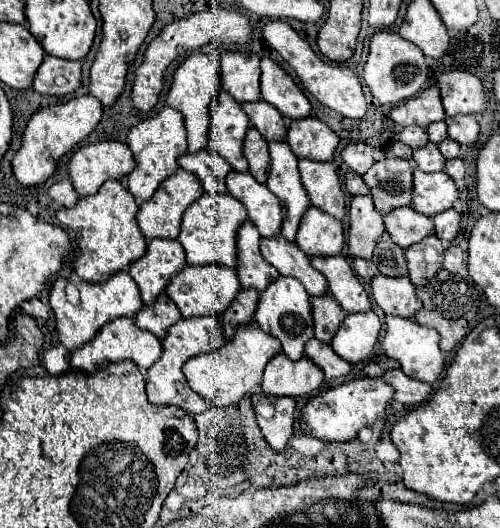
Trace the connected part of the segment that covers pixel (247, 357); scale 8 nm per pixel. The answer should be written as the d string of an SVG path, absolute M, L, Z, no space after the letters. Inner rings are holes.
M249 321L249 327L251 329L237 329L237 333L227 339L227 345L221 345L221 349L191 357L183 365L183 373L191 389L201 393L215 407L235 405L243 399L243 395L261 389L265 365L281 351L281 343L275 337L269 337L269 333L265 333L263 329L259 329L257 321Z

